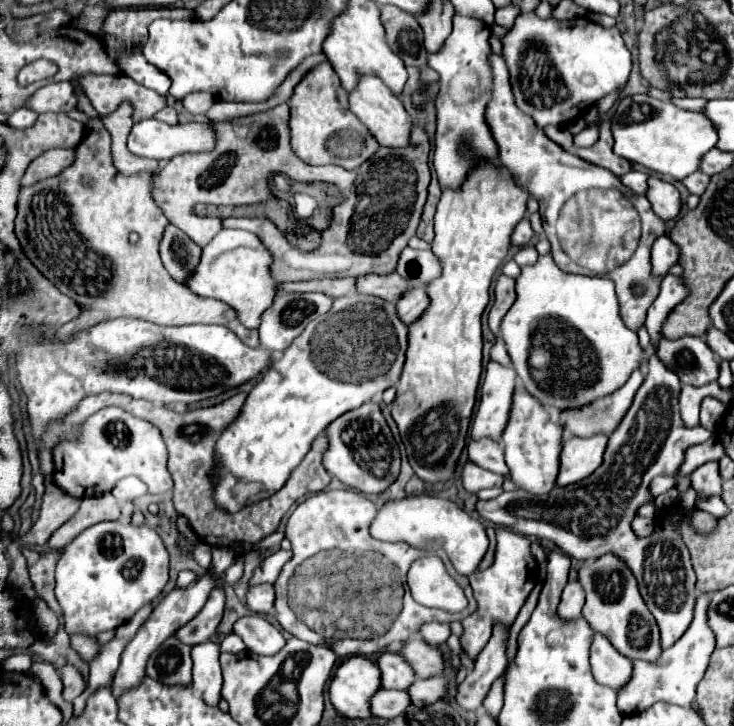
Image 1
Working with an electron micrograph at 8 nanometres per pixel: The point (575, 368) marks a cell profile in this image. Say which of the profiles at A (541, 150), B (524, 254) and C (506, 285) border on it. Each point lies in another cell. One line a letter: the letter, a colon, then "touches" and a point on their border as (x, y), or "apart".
A: touches (555, 262)
B: touches (532, 263)
C: touches (509, 308)

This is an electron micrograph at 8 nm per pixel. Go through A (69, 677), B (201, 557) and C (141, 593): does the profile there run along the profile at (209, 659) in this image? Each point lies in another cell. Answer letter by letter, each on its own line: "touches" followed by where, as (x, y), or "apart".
A: apart
B: apart
C: apart

